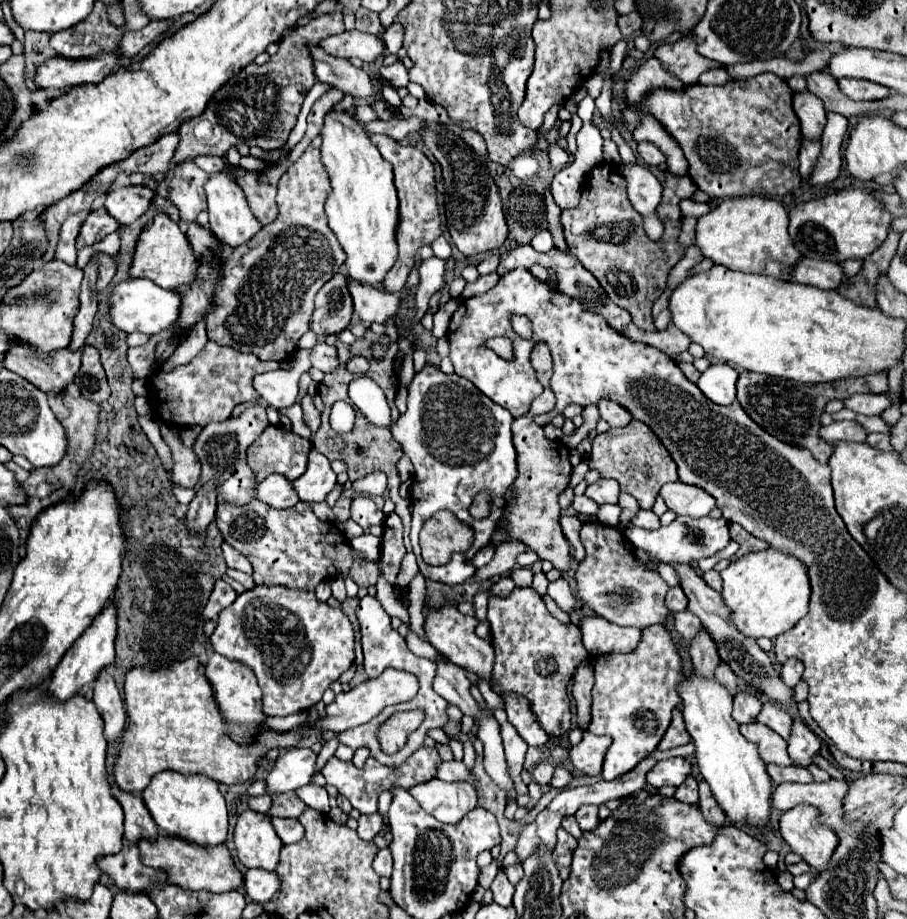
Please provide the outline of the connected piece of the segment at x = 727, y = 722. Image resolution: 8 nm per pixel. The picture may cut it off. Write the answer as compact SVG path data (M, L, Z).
M697 673L685 675L677 693L683 703L685 729L695 743L695 759L701 775L711 787L711 793L731 825L747 825L751 829L765 829L771 817L773 783L759 757L757 745L739 733L739 725L731 721L733 697L715 677L701 677Z

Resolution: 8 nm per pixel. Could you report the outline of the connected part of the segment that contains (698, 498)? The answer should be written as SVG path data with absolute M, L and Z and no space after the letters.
M681 481L665 483L659 495L663 497L667 509L673 511L675 515L705 517L715 507L715 499L709 493L695 485L685 485Z

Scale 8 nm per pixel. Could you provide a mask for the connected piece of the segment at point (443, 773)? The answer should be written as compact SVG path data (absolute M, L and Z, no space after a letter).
M449 761L449 763L441 763L439 765L439 773L437 777L441 781L467 781L475 787L477 795L479 795L479 787L477 787L477 777L465 767L463 761Z

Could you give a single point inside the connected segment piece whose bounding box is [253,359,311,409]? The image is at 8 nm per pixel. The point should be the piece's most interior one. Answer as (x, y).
(279, 387)

